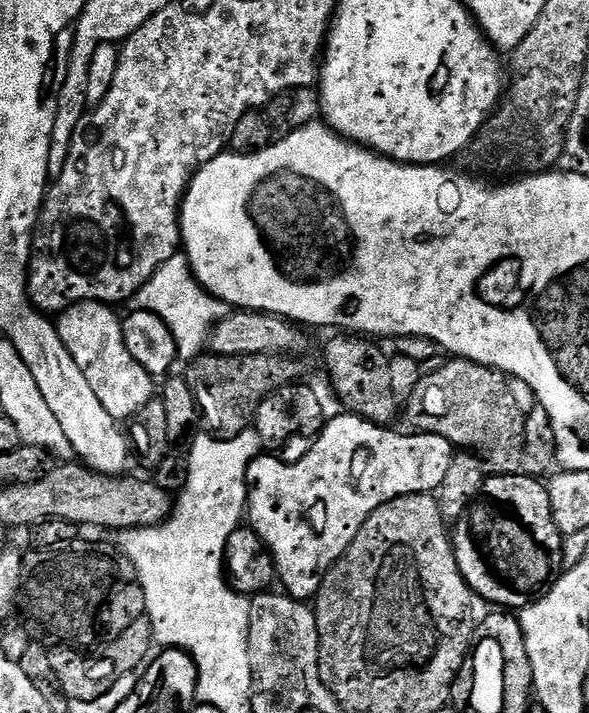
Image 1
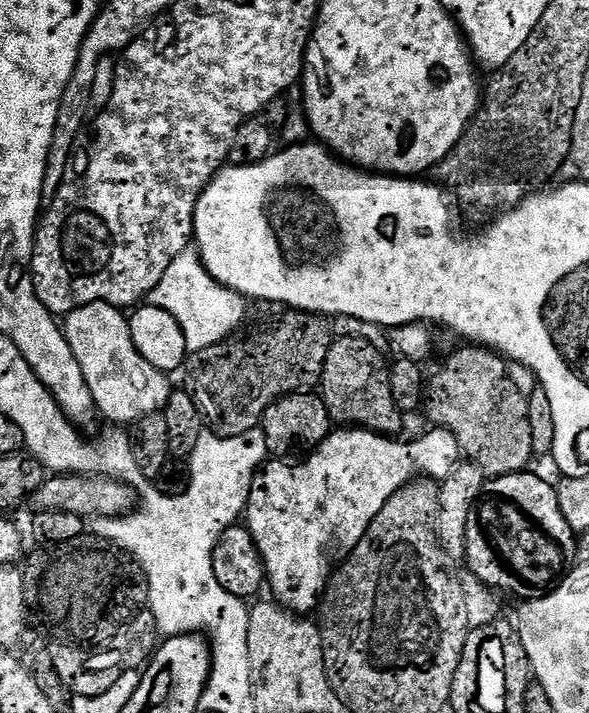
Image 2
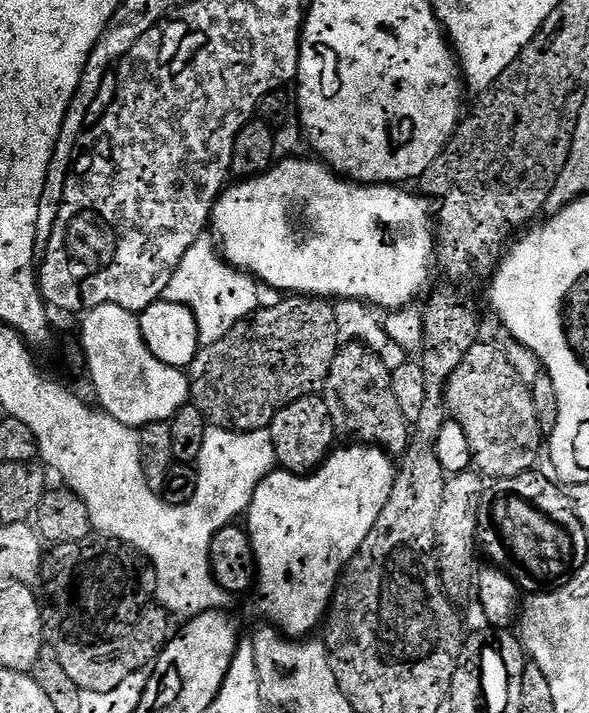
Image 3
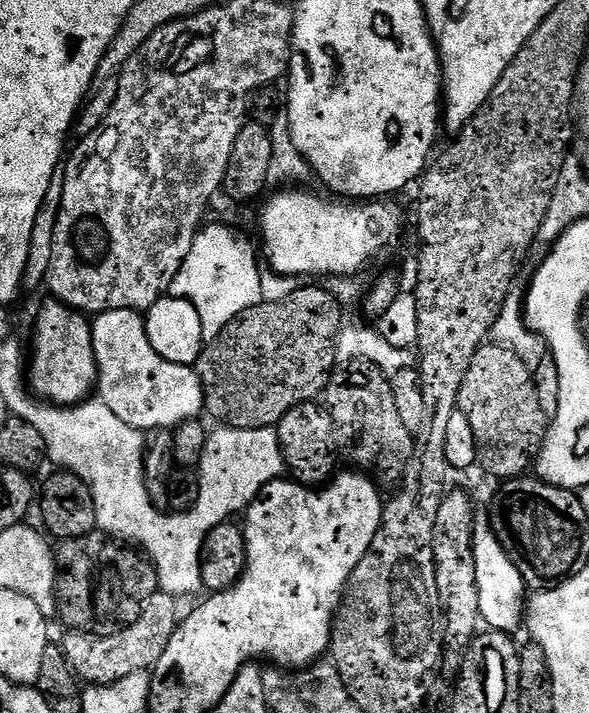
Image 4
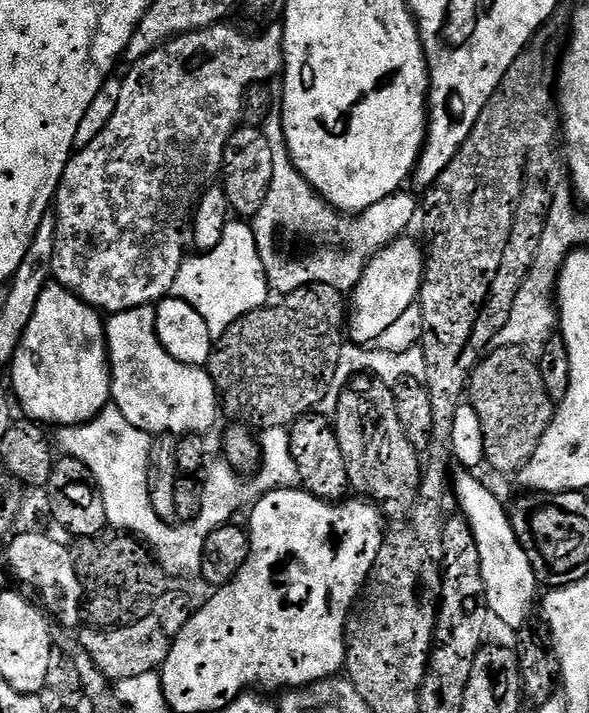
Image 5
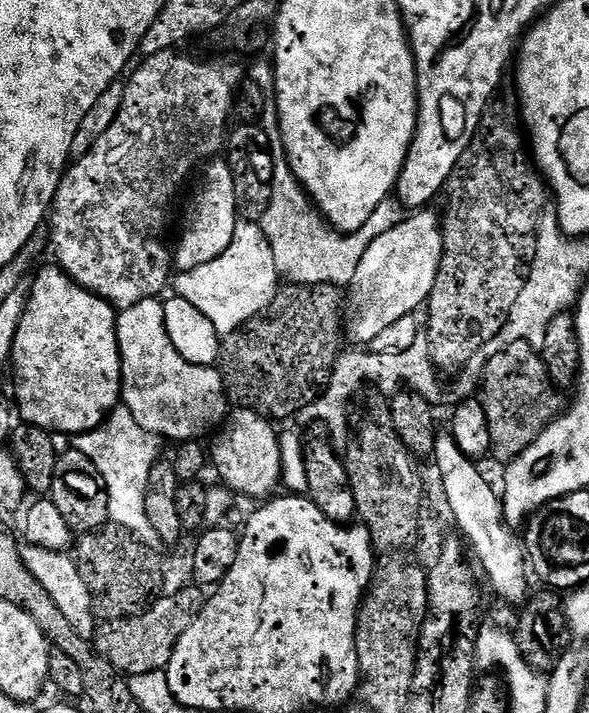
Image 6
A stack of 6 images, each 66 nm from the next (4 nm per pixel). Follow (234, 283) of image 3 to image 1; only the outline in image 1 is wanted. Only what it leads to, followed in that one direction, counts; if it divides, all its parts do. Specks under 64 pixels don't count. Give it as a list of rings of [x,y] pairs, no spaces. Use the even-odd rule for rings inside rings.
[[[182,252],[171,256],[136,292],[135,307],[162,318],[175,336],[177,355],[181,361],[196,359],[205,349],[212,328],[228,316],[230,306],[218,300],[201,286],[192,273],[188,257]]]

